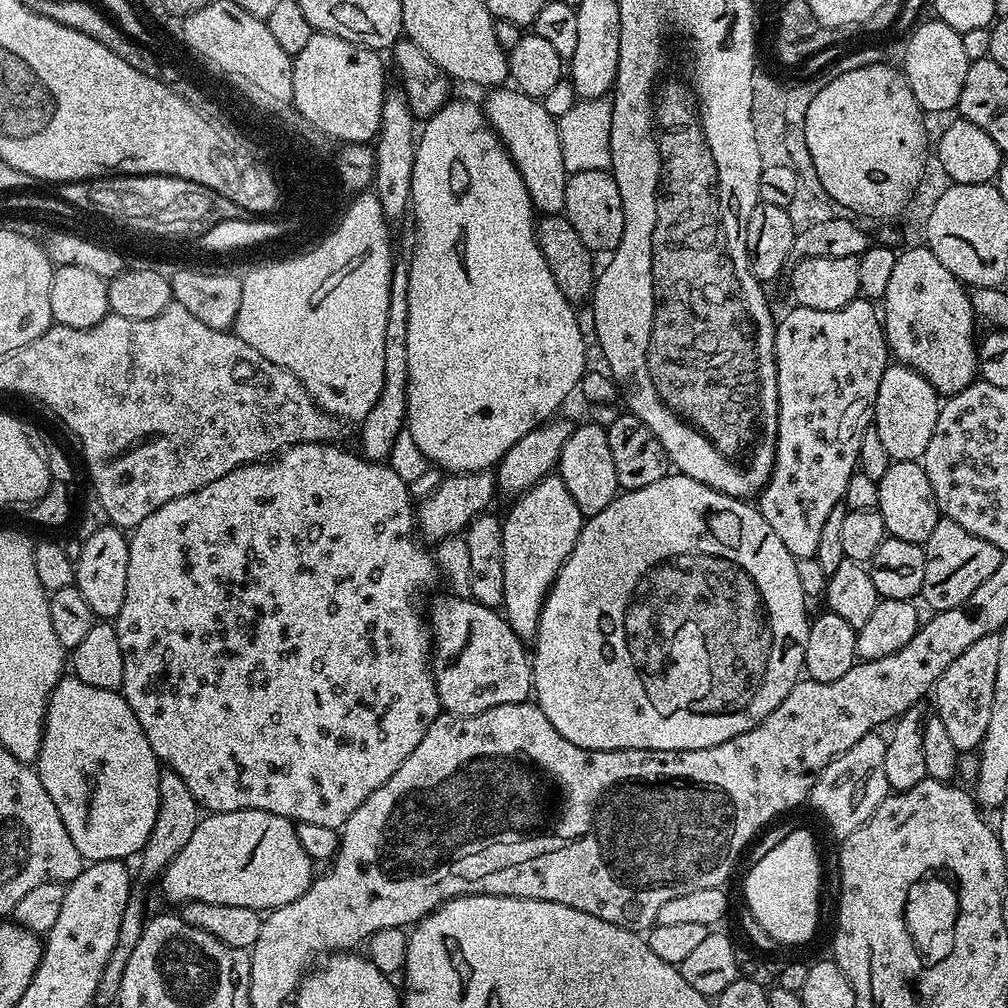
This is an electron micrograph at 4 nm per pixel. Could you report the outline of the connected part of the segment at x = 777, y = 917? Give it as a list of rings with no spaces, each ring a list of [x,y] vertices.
[[[800,828],[789,836],[784,836],[752,869],[744,880],[744,900],[747,911],[758,918],[758,926],[774,938],[777,945],[804,944],[816,932],[816,923],[820,920],[820,852],[816,849],[816,840]]]

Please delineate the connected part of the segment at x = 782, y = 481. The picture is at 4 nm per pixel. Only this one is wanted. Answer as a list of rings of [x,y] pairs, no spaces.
[[[857,298],[838,310],[792,306],[784,317],[779,317],[774,354],[778,374],[776,457],[768,483],[758,493],[758,507],[774,534],[782,538],[782,546],[797,561],[804,562],[807,556],[815,557],[822,526],[830,518],[830,510],[842,503],[846,482],[857,471],[858,446],[862,446],[862,434],[873,423],[872,407],[878,398],[878,382],[882,382],[882,374],[889,366],[890,353],[877,305]]]

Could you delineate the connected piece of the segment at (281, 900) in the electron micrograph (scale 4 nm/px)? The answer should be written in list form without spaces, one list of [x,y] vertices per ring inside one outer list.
[[[243,808],[233,812],[213,812],[205,815],[190,834],[190,842],[168,863],[158,883],[164,896],[175,906],[189,900],[218,902],[222,906],[250,906],[257,910],[281,908],[308,892],[313,882],[314,861],[306,854],[298,840],[296,824],[284,816],[270,814],[257,808]]]

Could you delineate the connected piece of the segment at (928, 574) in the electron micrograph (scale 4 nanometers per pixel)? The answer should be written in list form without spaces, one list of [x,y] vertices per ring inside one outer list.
[[[941,518],[938,526],[934,526],[930,538],[922,547],[926,570],[922,574],[920,596],[932,607],[933,613],[950,610],[966,602],[966,598],[970,598],[970,594],[974,594],[974,590],[978,590],[978,586],[994,574],[994,570],[998,570],[1005,555],[998,546],[986,542],[986,538],[978,538],[978,534],[962,530],[958,522],[947,518]]]

